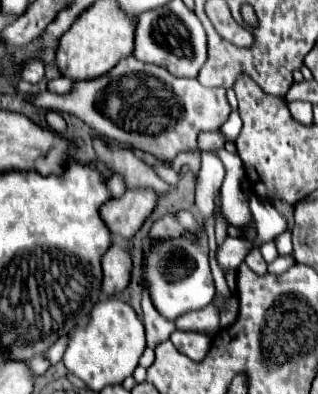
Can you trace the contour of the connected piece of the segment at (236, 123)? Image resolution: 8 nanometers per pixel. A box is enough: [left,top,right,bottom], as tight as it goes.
[220,111,242,141]

